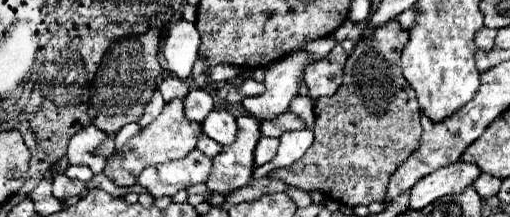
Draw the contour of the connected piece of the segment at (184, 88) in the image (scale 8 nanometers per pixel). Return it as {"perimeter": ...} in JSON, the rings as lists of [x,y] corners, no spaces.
{"perimeter":[[[168,77],[168,79],[162,79],[158,83],[158,91],[162,93],[164,101],[172,101],[172,99],[184,99],[190,91],[190,85],[178,77]]]}

